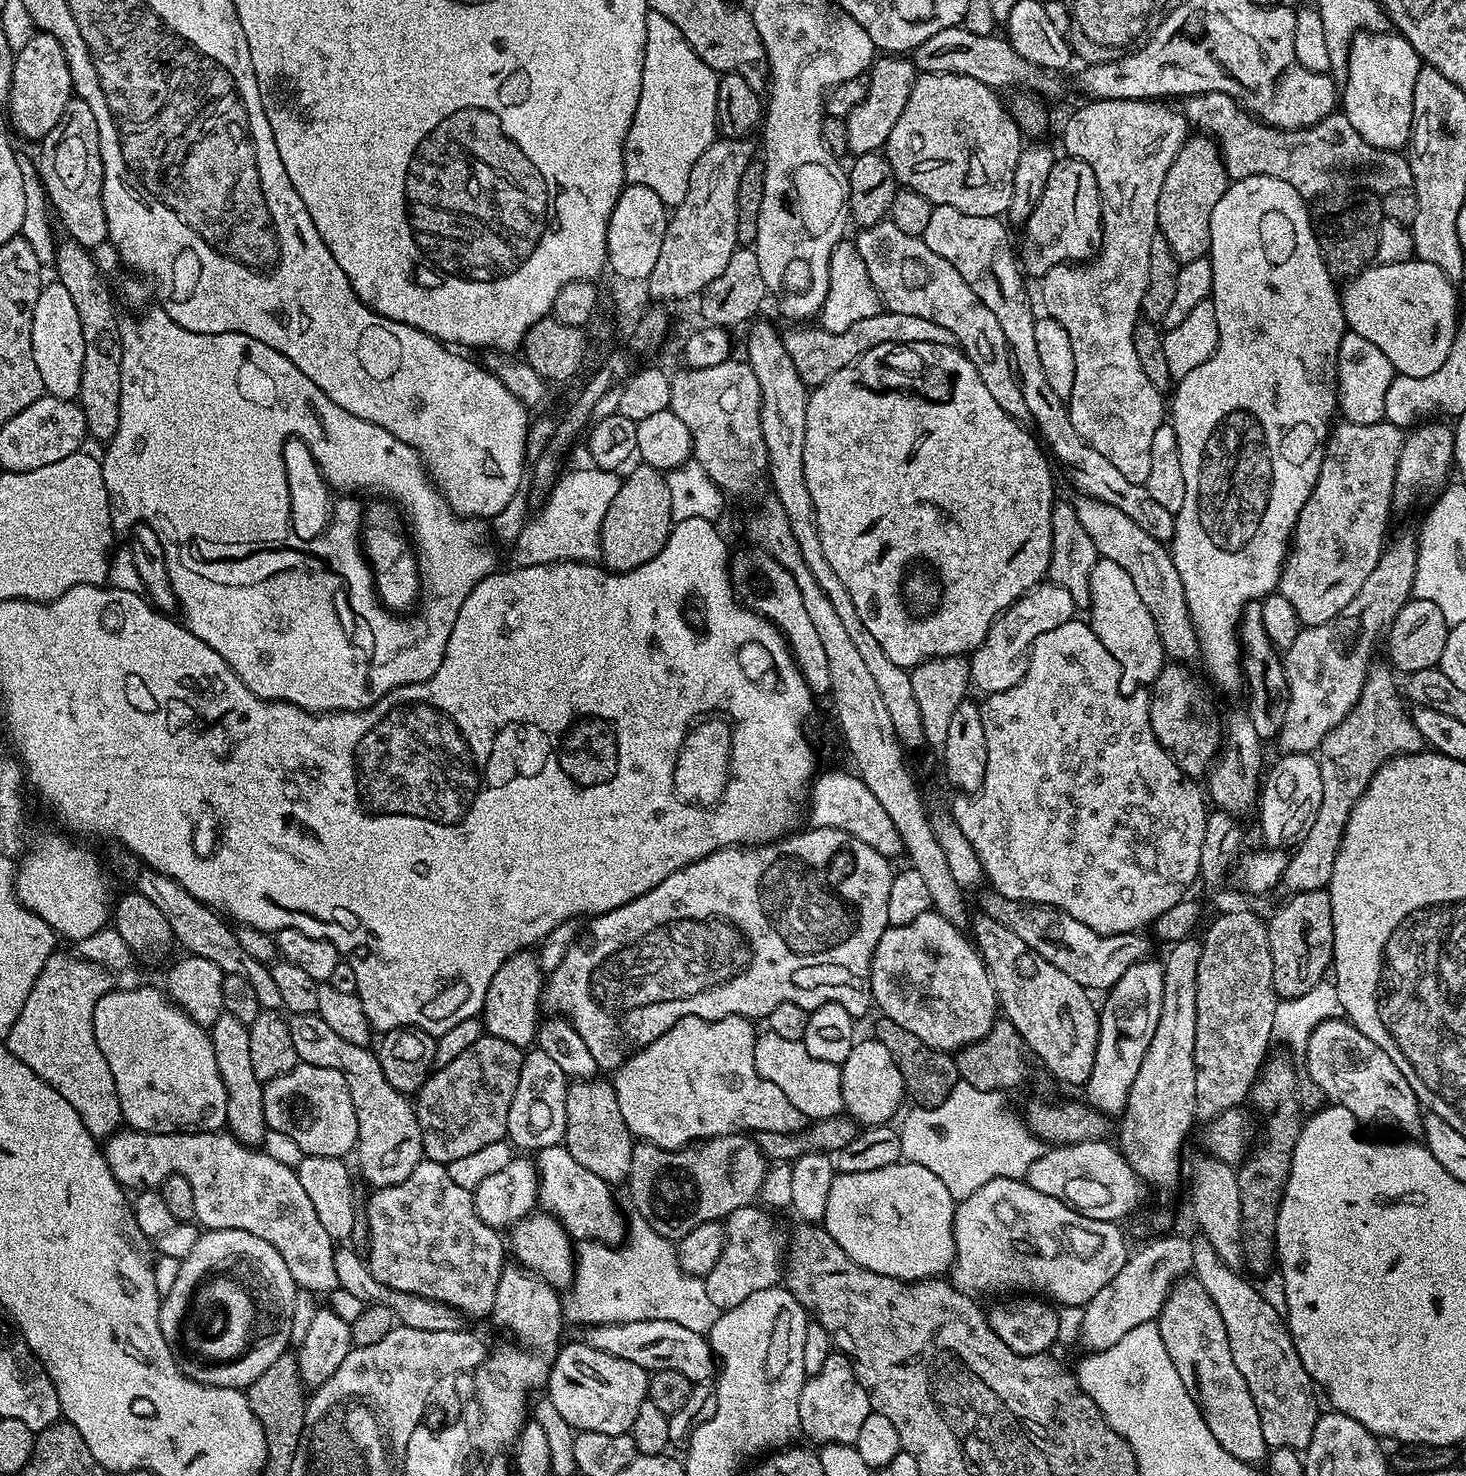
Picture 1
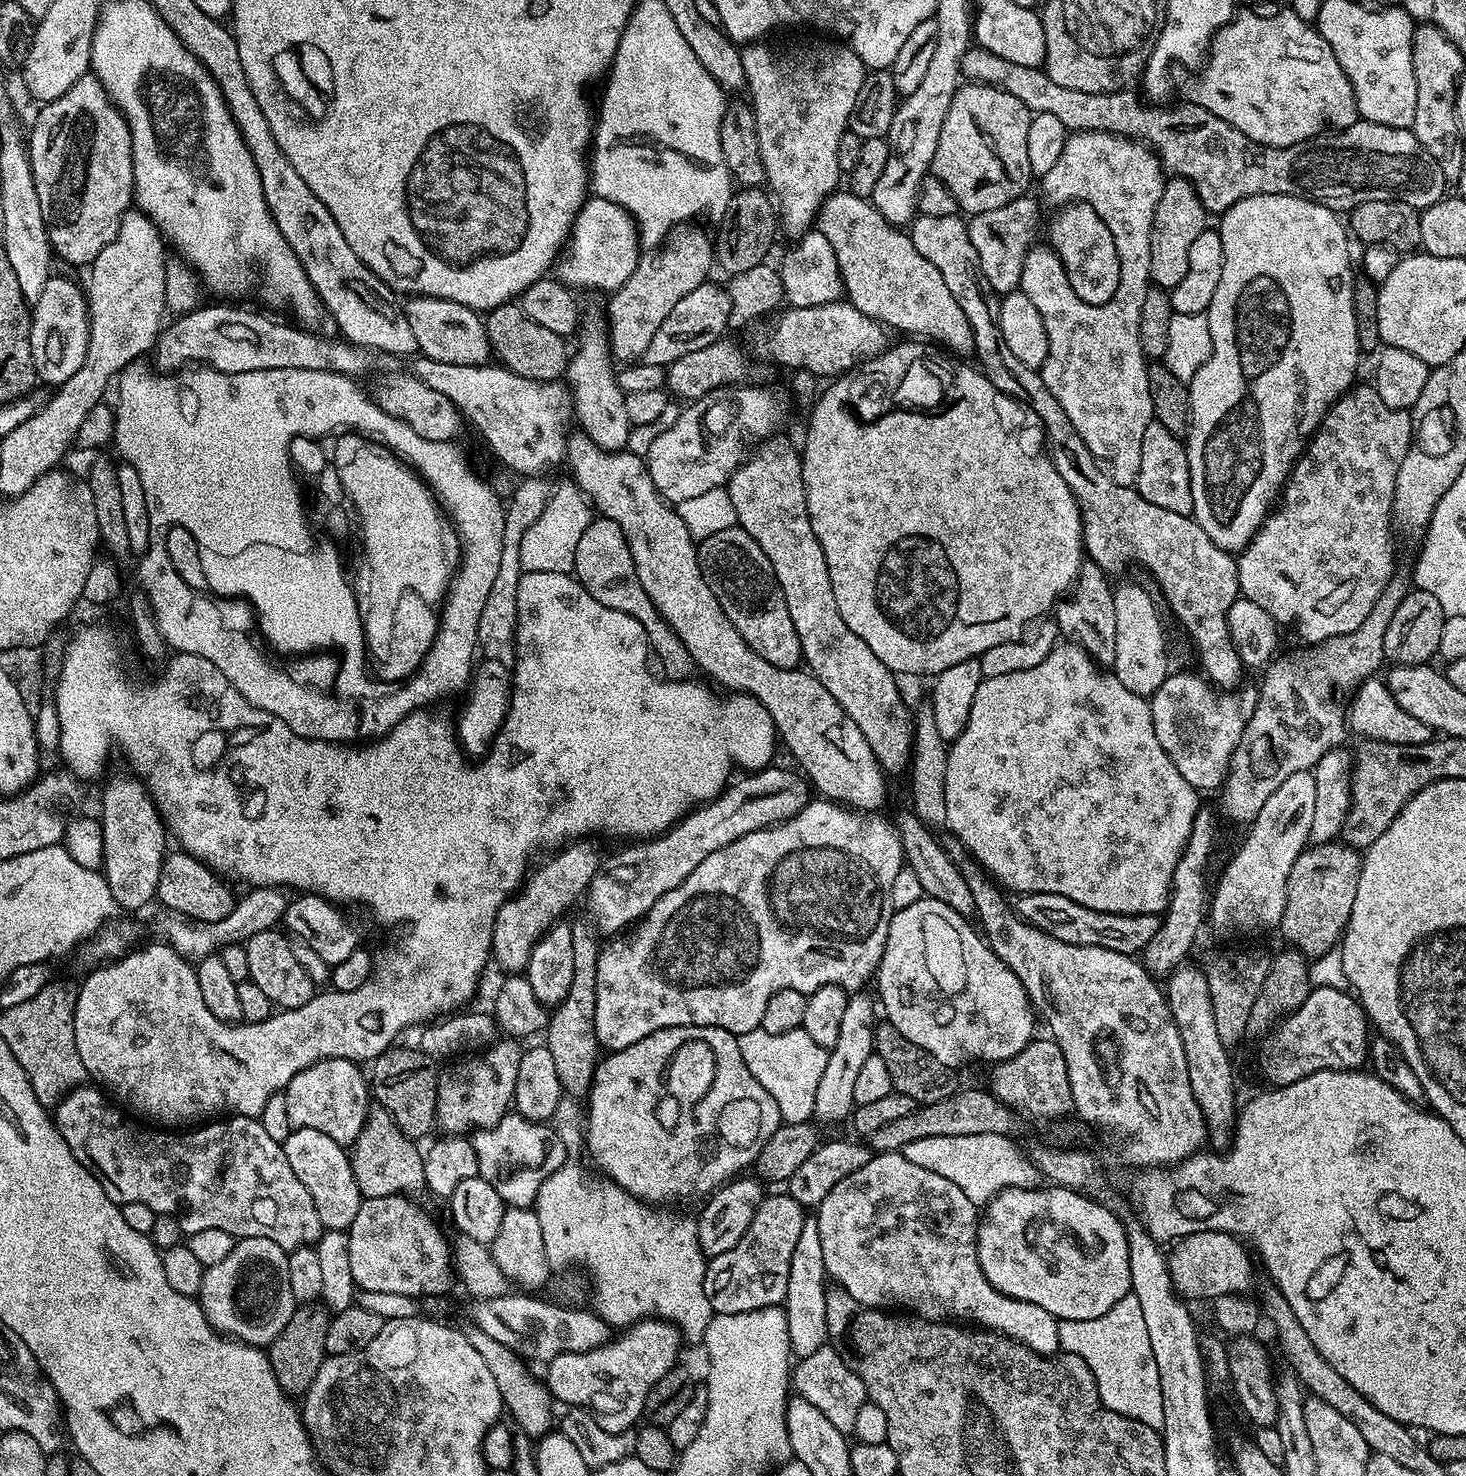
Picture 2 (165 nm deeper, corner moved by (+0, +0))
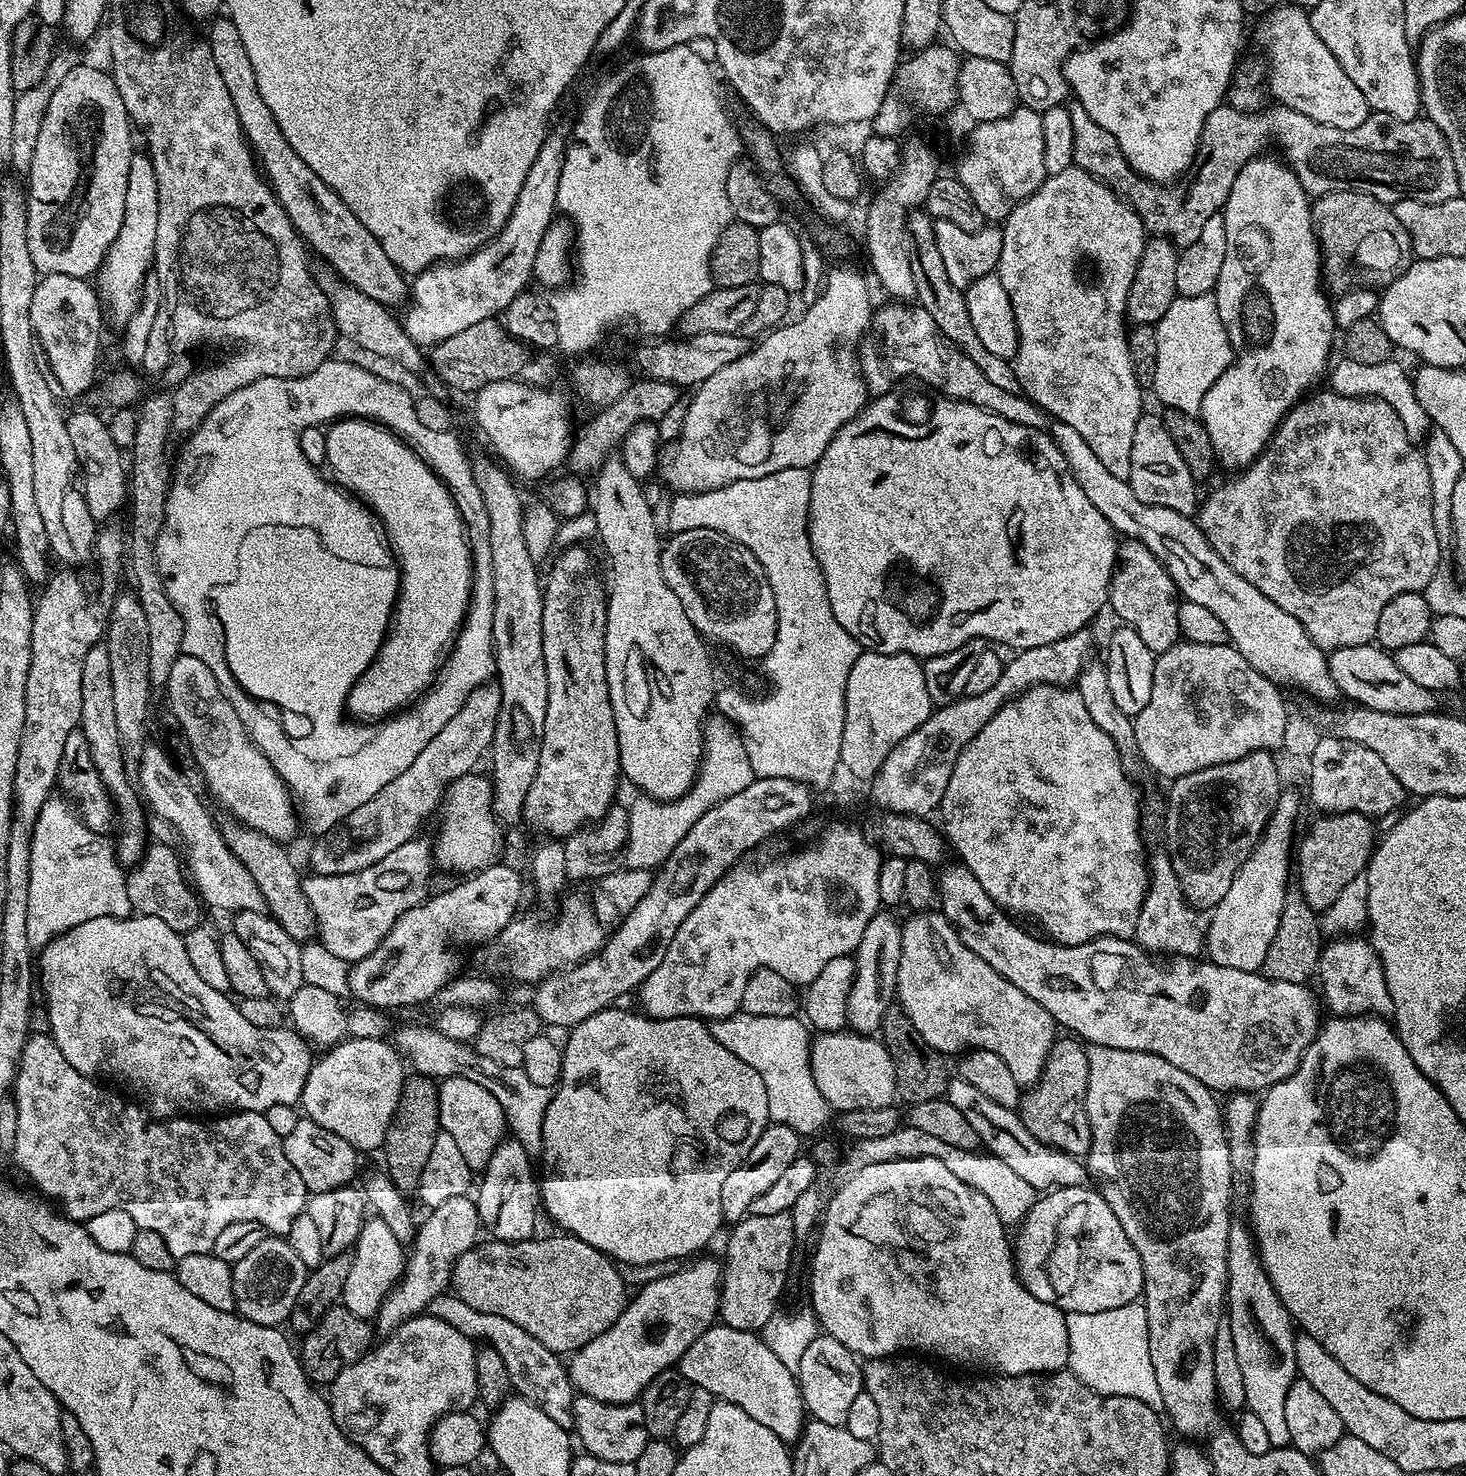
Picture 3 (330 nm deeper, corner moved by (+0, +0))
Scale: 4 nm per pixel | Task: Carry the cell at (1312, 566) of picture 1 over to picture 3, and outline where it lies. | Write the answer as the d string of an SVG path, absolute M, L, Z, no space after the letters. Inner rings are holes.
M1331 390L1319 392L1305 395L1299 404L1292 407L1256 461L1233 475L1236 476L1233 480L1226 481L1205 504L1203 501L1199 505L1198 523L1212 549L1220 555L1222 562L1226 562L1226 566L1230 566L1230 570L1242 574L1250 586L1262 590L1274 606L1286 610L1286 614L1294 614L1319 648L1335 650L1373 643L1378 630L1378 617L1386 602L1390 602L1390 598L1398 598L1398 594L1423 593L1425 586L1438 574L1439 568L1436 567L1440 564L1442 541L1438 538L1438 530L1434 530L1430 470L1426 470L1423 451L1406 434L1402 418L1398 418L1392 407L1381 400L1343 396Z

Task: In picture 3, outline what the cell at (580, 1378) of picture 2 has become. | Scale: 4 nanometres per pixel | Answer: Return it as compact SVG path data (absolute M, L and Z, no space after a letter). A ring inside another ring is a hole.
M696 1258L685 1263L678 1272L661 1274L657 1280L647 1281L640 1293L633 1295L622 1310L618 1322L610 1326L598 1338L586 1342L578 1351L571 1353L567 1365L568 1375L572 1378L572 1387L579 1395L598 1398L598 1402L607 1404L630 1404L639 1401L648 1383L658 1374L669 1371L679 1365L682 1354L694 1346L696 1339L717 1323L720 1314L720 1277L722 1264L717 1260Z

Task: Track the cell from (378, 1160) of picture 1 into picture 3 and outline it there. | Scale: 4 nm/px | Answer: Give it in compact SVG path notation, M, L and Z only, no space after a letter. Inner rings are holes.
M556 1235L560 1236L548 1236L545 1240L533 1238L513 1241L492 1238L487 1241L489 1244L477 1243L475 1248L466 1250L466 1254L458 1257L452 1265L450 1284L455 1295L460 1296L466 1306L474 1306L474 1310L482 1310L482 1314L498 1314L509 1322L515 1322L517 1326L522 1326L522 1330L526 1330L526 1334L538 1338L546 1350L571 1354L618 1322L629 1302L630 1291L624 1285L619 1272L621 1269L612 1257L582 1242L577 1236Z

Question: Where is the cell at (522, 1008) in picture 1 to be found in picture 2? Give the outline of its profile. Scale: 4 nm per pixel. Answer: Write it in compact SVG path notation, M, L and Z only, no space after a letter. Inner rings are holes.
M588 842L569 843L549 856L552 857L545 864L537 868L535 865L529 871L518 891L498 910L496 922L492 925L491 955L505 973L520 974L527 969L530 954L540 937L563 917L560 915L579 896L581 899L587 893L588 884L602 863L602 856Z

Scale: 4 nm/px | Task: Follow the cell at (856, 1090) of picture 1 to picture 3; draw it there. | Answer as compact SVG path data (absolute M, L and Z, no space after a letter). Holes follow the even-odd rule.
M841 1030L817 1035L810 1047L814 1082L818 1090L822 1090L822 1098L826 1098L828 1107L837 1113L878 1110L889 1107L897 1099L894 1062L879 1039Z

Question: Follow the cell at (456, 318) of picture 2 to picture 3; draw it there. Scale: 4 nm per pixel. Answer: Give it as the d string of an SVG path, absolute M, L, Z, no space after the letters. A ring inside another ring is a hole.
M230 18L220 19L213 19L207 25L206 39L214 54L214 63L218 66L218 74L222 74L222 82L226 82L226 90L230 90L230 102L234 102L244 139L254 151L300 239L315 255L317 252L341 279L362 290L366 298L374 298L374 302L385 306L403 305L410 296L410 284L405 273L390 262L390 258L386 258L386 250L382 250L380 240L374 238L362 222L358 222L354 210L350 210L350 206L346 206L346 202L342 202L342 198L338 198L338 194L334 194L334 190L330 190L330 186L326 186L326 182L322 182L322 178L318 178L318 174L314 174L302 158L298 158L294 146L286 142L282 126L278 126L274 114L270 114L270 106L266 106L258 90L258 78L254 78L254 66L250 66L238 26L234 26Z

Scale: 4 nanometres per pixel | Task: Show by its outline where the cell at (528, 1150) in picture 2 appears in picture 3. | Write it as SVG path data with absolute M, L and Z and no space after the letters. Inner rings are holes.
M450 1076L439 1081L437 1104L439 1127L450 1134L450 1138L454 1138L460 1153L466 1157L466 1166L470 1166L473 1173L483 1173L493 1150L506 1136L506 1117L498 1099L486 1091L485 1087L478 1086L463 1076Z

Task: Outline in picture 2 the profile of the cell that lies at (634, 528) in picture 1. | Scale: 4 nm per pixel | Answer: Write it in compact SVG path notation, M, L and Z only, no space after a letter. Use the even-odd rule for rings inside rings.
M604 517L593 519L582 534L581 541L575 551L575 566L573 575L582 587L590 594L590 598L612 610L634 617L648 636L648 647L651 653L660 660L663 677L668 681L684 681L691 679L697 671L690 650L683 645L682 640L674 634L672 628L662 618L659 610L650 601L649 595L642 590L638 582L629 544L626 543L621 527Z

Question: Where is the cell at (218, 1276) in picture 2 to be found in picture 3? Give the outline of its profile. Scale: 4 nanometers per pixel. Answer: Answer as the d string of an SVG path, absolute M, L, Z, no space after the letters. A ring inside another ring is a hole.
M265 1238L254 1246L254 1250L250 1250L250 1254L246 1254L246 1258L232 1265L235 1311L245 1320L258 1322L262 1326L283 1325L294 1310L298 1290L302 1290L302 1282L308 1273L309 1269L305 1268L302 1258L290 1250L287 1239ZM262 1264L264 1268L260 1268ZM258 1270L264 1270L264 1274L258 1274Z

